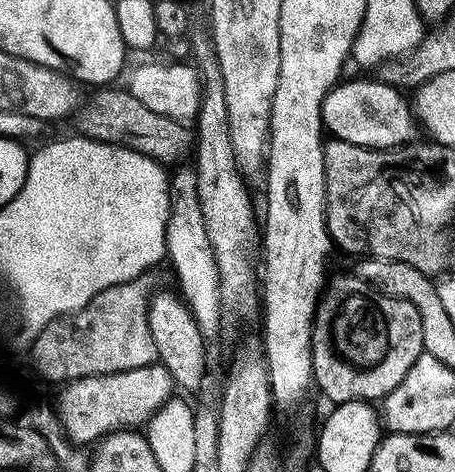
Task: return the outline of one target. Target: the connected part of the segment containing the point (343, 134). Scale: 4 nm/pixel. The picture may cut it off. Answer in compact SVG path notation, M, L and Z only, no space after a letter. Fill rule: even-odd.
M379 78L346 80L336 84L323 100L323 127L334 139L362 148L397 148L414 137L417 120L412 105L396 85L384 84Z

